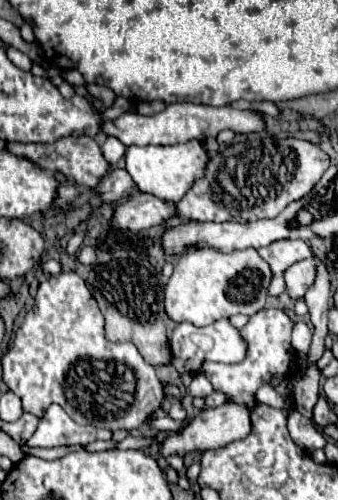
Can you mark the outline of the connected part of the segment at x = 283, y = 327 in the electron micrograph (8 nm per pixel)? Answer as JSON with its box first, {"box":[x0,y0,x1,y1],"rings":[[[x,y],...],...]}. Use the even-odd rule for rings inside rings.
{"box":[202,309,296,407],"rings":[[[264,309],[248,319],[248,323],[240,329],[240,337],[246,345],[246,357],[240,363],[202,363],[202,373],[212,383],[212,387],[228,397],[228,403],[238,403],[244,407],[254,407],[256,403],[256,391],[260,385],[272,385],[276,387],[282,381],[288,381],[292,377],[292,367],[296,361],[296,353],[290,345],[290,331],[292,331],[292,319],[282,309]]]}

